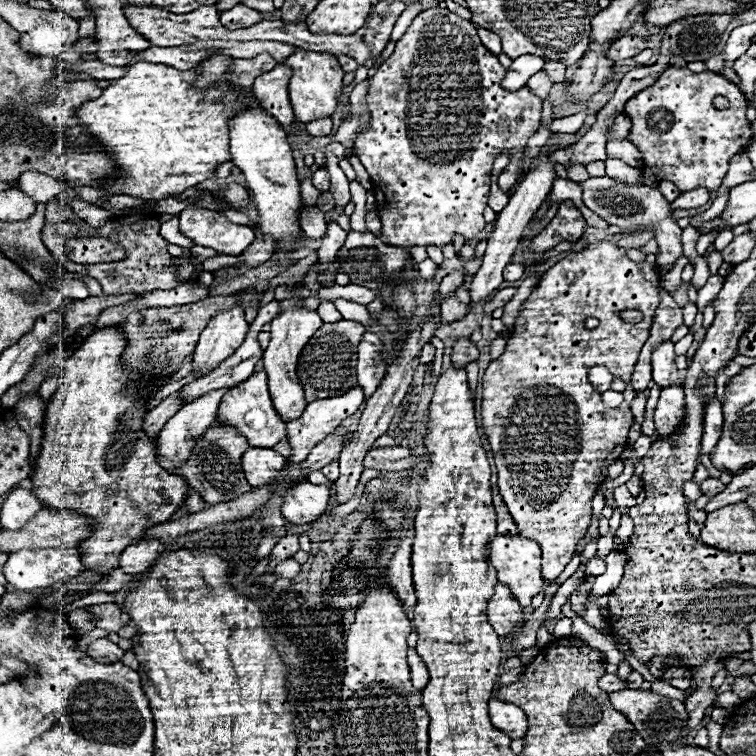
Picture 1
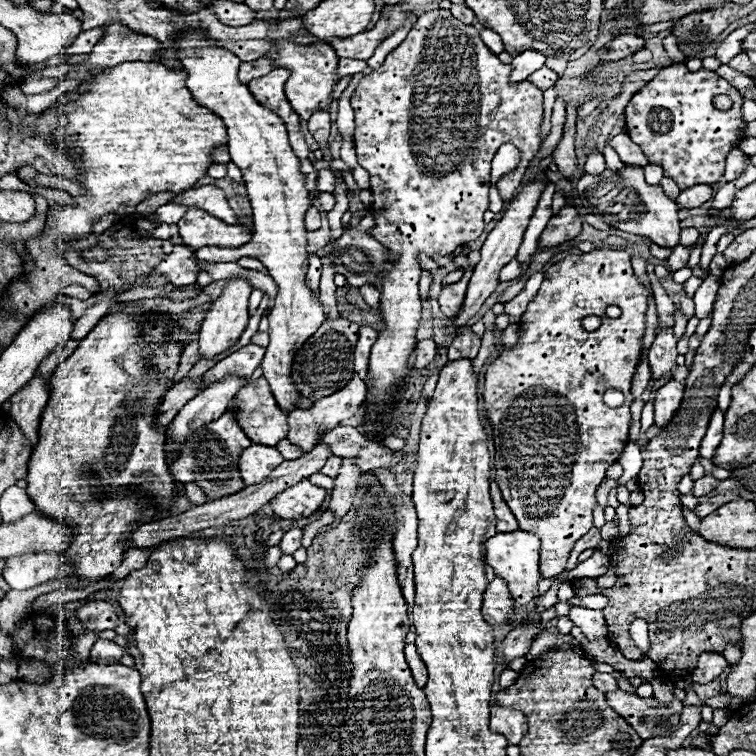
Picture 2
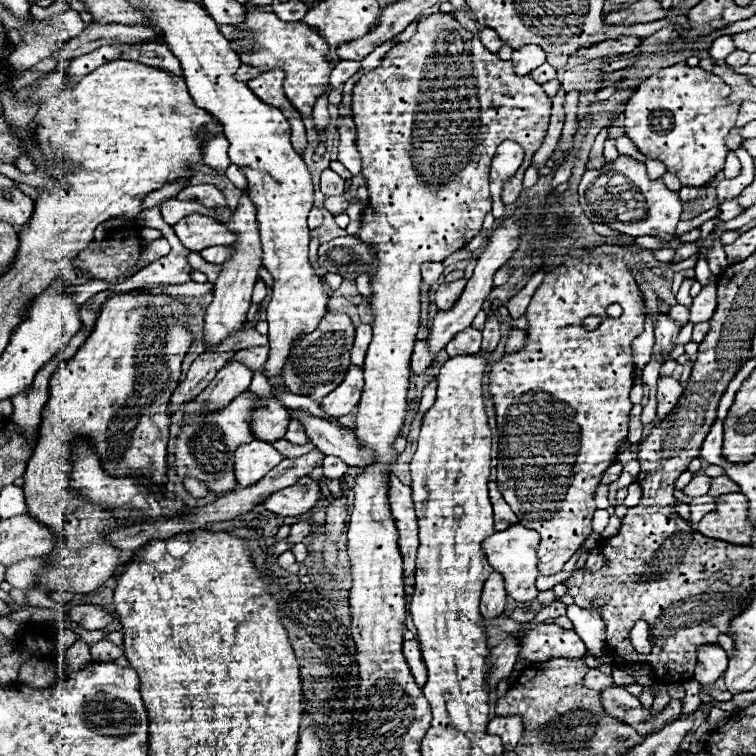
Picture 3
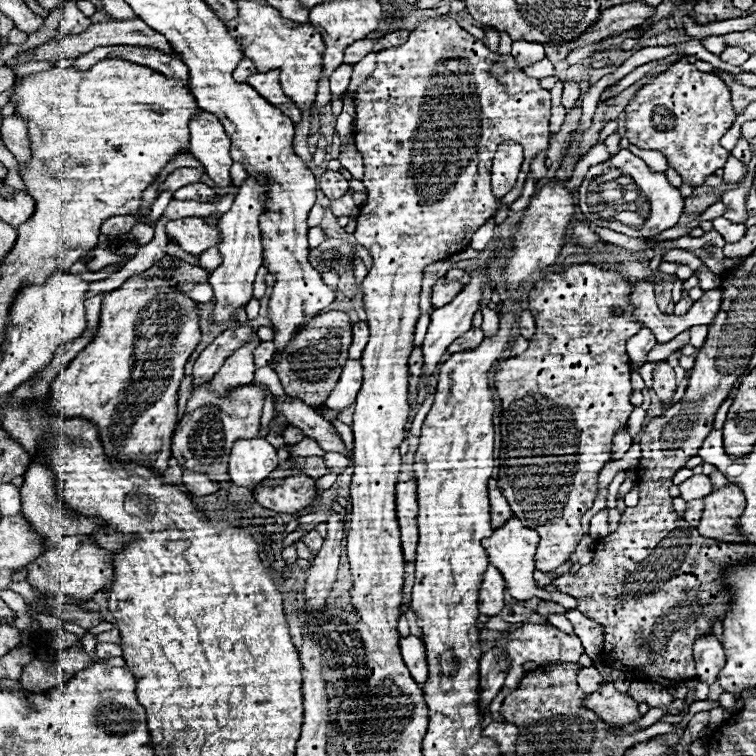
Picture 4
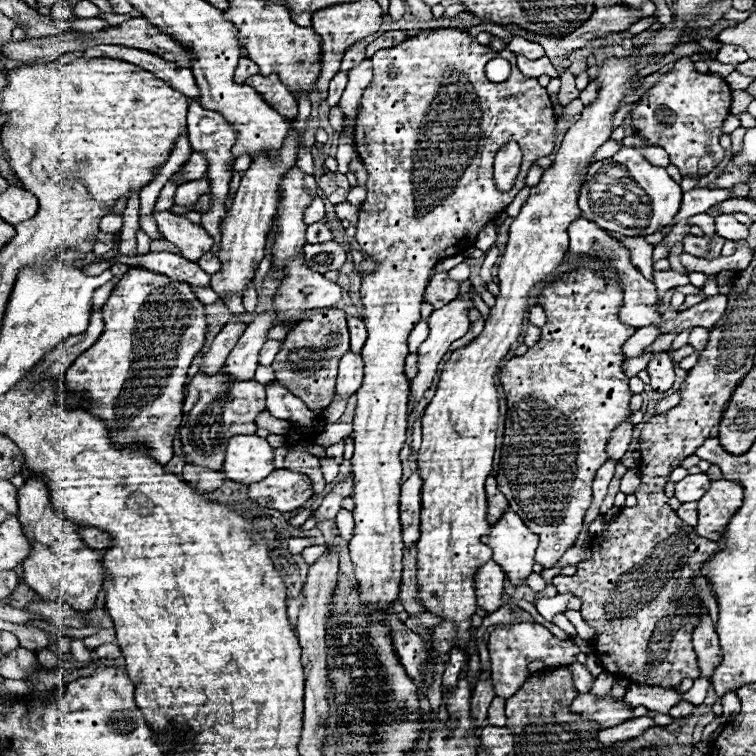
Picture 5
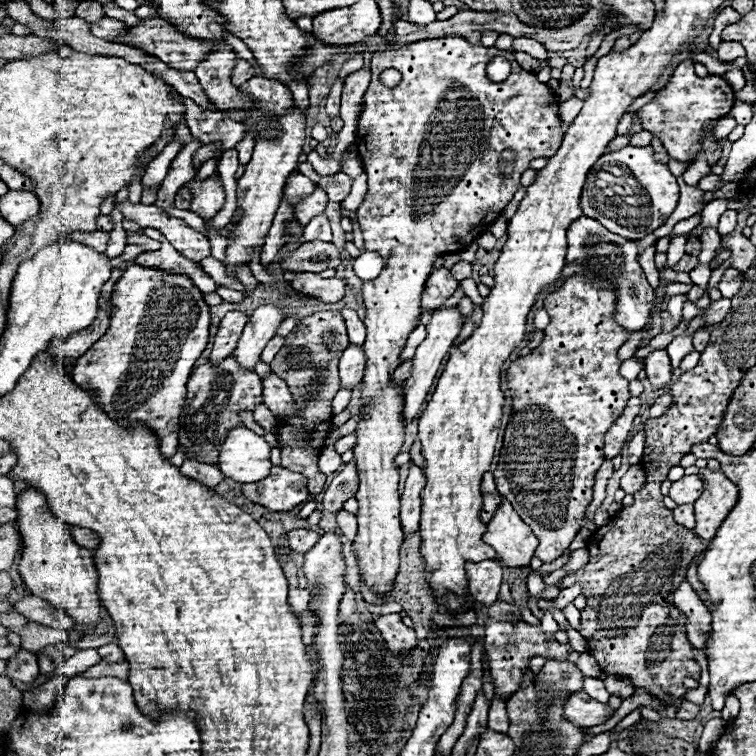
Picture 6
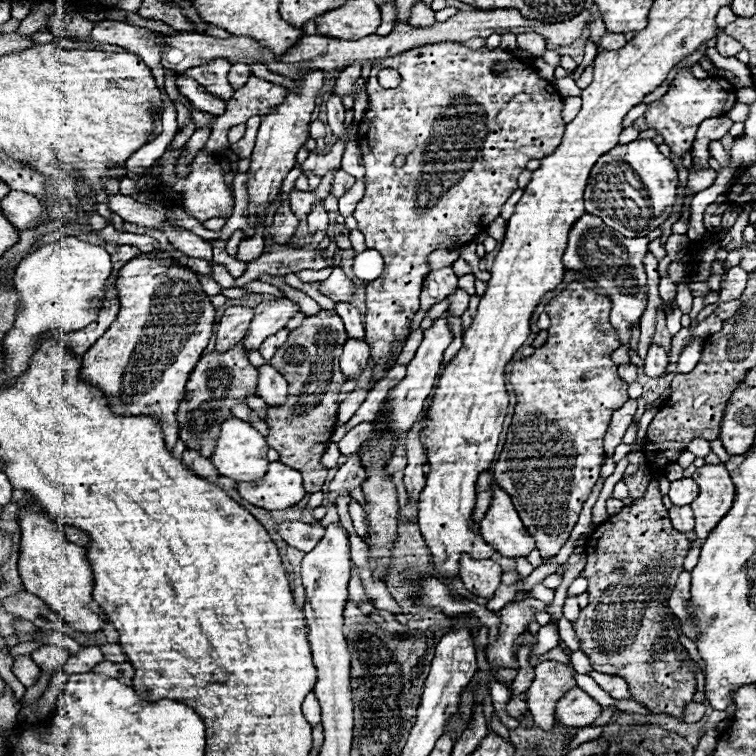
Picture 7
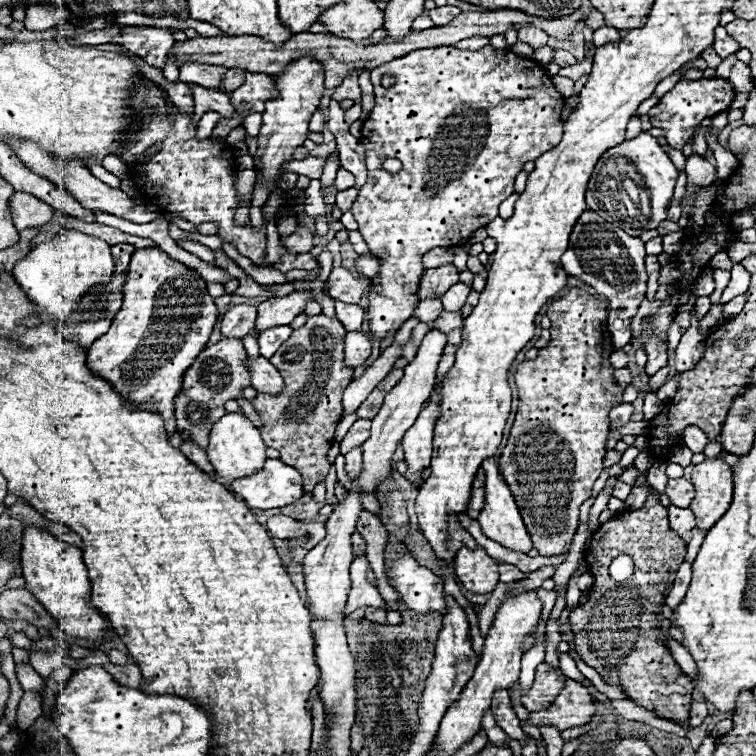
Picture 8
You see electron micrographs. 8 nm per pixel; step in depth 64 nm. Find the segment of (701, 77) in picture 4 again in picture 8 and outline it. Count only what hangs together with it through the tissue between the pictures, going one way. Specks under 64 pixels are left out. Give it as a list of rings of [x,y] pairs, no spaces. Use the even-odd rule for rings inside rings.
[[[682,78],[670,92],[666,92],[660,102],[648,112],[650,122],[654,128],[662,128],[664,136],[668,140],[668,144],[672,148],[684,148],[684,144],[690,140],[694,128],[708,116],[714,116],[722,110],[726,110],[730,106],[730,102],[734,100],[732,94],[736,96],[736,92],[732,92],[732,84],[724,78],[712,78],[712,80],[686,80]]]

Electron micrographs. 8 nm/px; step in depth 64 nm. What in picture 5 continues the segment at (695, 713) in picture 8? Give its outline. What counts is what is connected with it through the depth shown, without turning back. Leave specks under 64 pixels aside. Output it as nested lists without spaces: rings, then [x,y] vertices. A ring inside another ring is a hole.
[[[686,700],[678,702],[678,704],[670,710],[672,718],[686,718],[686,716],[690,716],[692,712],[694,712],[694,704],[690,704],[690,702],[686,702]]]

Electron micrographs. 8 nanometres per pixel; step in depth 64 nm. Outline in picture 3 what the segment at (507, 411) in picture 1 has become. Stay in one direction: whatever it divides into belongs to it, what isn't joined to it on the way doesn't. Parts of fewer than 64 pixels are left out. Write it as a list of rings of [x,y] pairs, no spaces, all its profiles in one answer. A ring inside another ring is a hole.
[[[620,256],[570,258],[544,276],[526,310],[526,318],[530,324],[526,348],[504,356],[492,364],[490,370],[488,392],[496,408],[500,432],[496,482],[518,520],[542,536],[538,546],[538,572],[556,574],[562,572],[562,566],[590,536],[590,520],[596,510],[594,490],[606,468],[616,460],[618,442],[628,434],[628,416],[632,410],[628,394],[634,384],[630,344],[644,330],[644,302],[640,286]],[[610,304],[620,304],[624,314],[620,318],[608,318],[606,308]],[[588,316],[600,316],[596,330],[584,328]]]

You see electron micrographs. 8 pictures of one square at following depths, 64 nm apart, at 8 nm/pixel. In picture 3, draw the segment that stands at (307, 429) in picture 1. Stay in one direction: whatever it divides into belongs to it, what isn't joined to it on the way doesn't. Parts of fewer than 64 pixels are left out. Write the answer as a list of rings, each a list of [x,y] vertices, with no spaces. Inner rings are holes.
[[[352,364],[346,372],[344,382],[320,402],[320,408],[326,412],[326,416],[332,416],[332,418],[340,418],[340,416],[350,414],[354,410],[354,406],[358,404],[358,398],[362,394],[362,386],[364,386],[362,370]],[[294,418],[290,420],[290,426],[288,426],[288,432],[286,432],[284,438],[288,442],[292,442],[292,444],[304,444],[304,442],[308,442],[308,436],[304,432],[304,426],[300,426]]]

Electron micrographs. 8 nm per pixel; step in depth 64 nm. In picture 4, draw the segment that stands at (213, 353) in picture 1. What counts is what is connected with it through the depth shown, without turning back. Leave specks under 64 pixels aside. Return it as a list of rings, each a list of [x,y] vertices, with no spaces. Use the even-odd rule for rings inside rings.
[[[248,176],[236,198],[232,208],[222,214],[218,222],[218,230],[222,236],[222,242],[218,244],[218,250],[222,254],[222,264],[210,274],[208,282],[214,288],[214,316],[212,320],[216,322],[226,322],[226,320],[236,320],[236,308],[244,308],[248,300],[252,298],[252,284],[256,278],[258,268],[262,266],[262,230],[260,230],[260,216],[266,214],[266,186],[256,180],[254,176]]]

